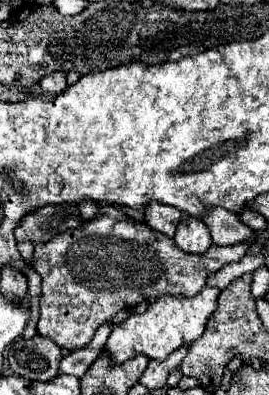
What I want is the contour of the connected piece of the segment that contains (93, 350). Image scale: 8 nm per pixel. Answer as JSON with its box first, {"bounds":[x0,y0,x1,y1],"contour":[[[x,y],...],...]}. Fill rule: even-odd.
{"bounds":[60,322,112,378],"contour":[[[112,322],[102,324],[96,330],[96,334],[94,334],[94,338],[92,338],[90,344],[86,344],[84,348],[72,350],[68,356],[62,358],[62,362],[60,362],[60,374],[72,374],[72,376],[82,378],[82,374],[86,374],[86,370],[92,366],[92,362],[102,354],[110,332],[112,332]]]}

